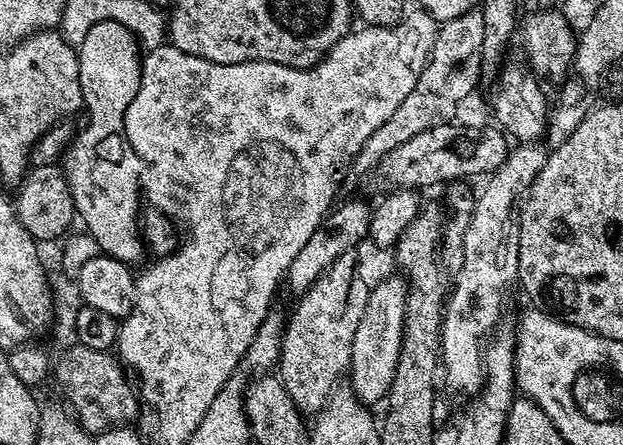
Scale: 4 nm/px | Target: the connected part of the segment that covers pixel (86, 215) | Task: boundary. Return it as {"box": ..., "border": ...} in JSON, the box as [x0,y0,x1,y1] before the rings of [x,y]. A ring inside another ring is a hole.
{"box":[65,133,145,264],"border":[[[122,133],[90,142],[83,138],[70,147],[66,155],[65,173],[75,201],[78,221],[84,222],[86,233],[91,234],[104,255],[126,264],[134,264],[145,246],[141,241],[141,171],[143,161],[137,156]]]}

